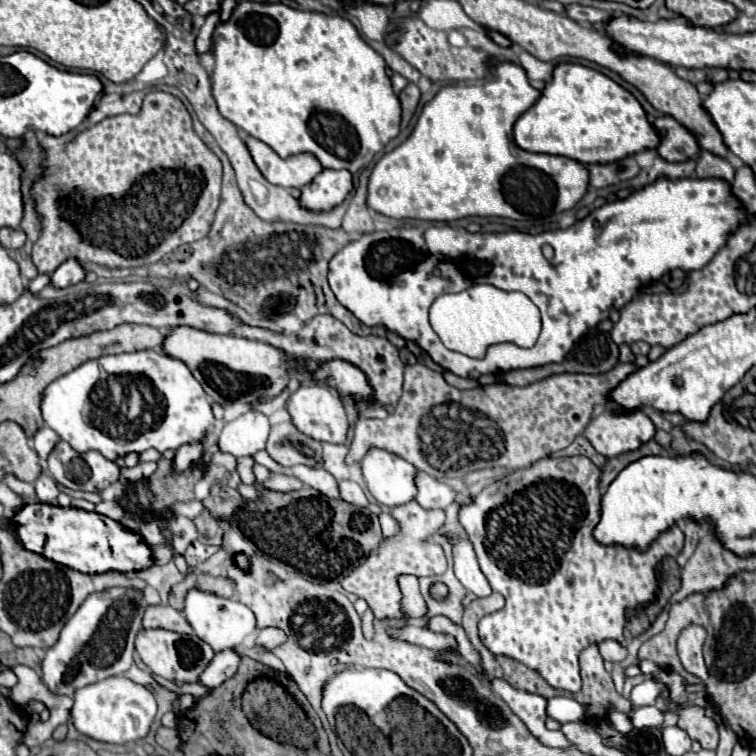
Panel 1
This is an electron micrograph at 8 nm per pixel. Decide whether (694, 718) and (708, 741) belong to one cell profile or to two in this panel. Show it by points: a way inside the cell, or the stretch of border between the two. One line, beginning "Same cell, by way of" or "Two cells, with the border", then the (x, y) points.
Same cell, by way of (702, 730)

